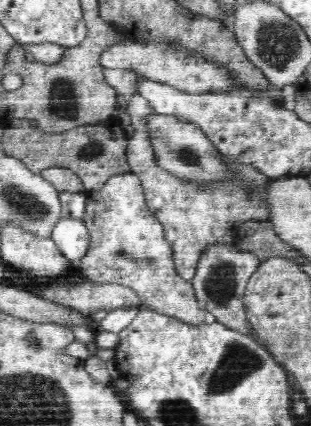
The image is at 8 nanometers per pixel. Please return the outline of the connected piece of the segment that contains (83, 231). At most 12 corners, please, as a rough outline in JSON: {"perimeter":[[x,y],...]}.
{"perimeter":[[61,218],[51,237],[70,263],[87,254],[90,238],[81,220]]}

